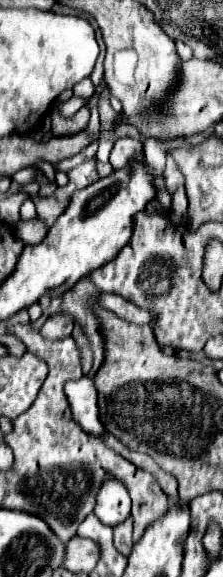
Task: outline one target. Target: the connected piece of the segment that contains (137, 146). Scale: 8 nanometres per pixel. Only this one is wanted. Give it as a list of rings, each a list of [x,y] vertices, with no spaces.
[[[133,137],[117,139],[109,157],[109,163],[113,165],[113,169],[123,169],[123,165],[127,165],[131,157],[143,157],[143,141]]]

